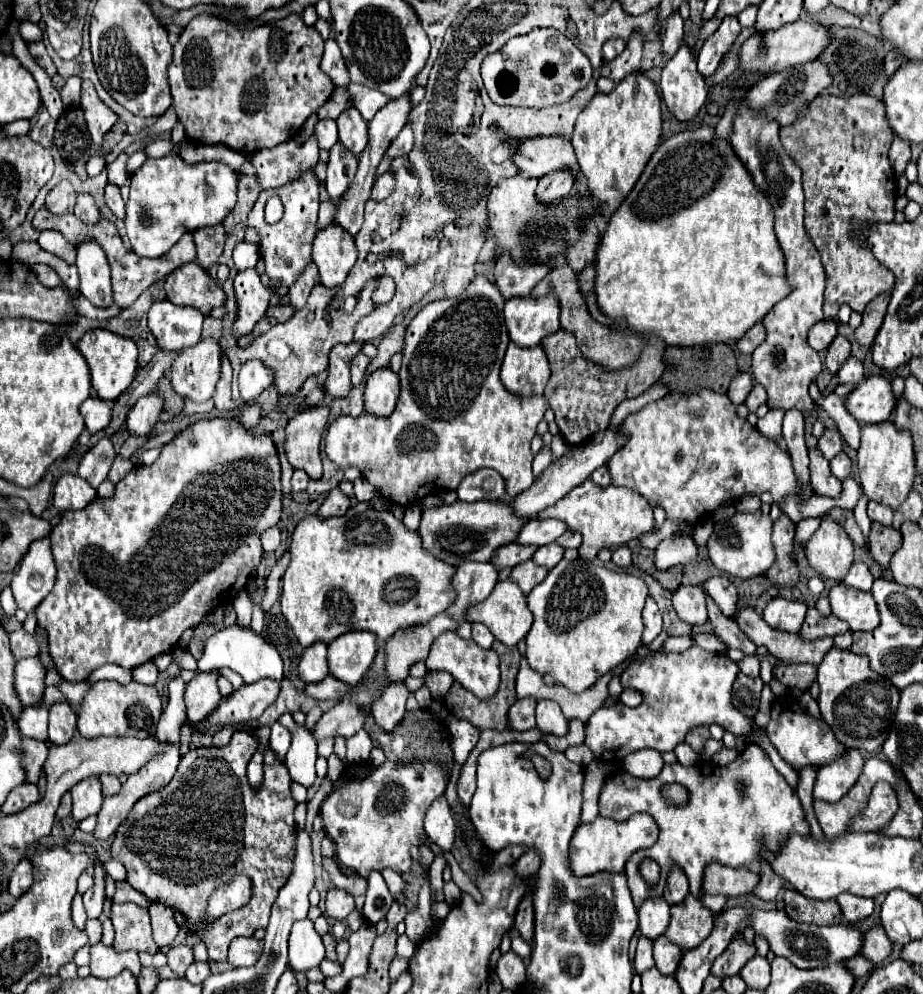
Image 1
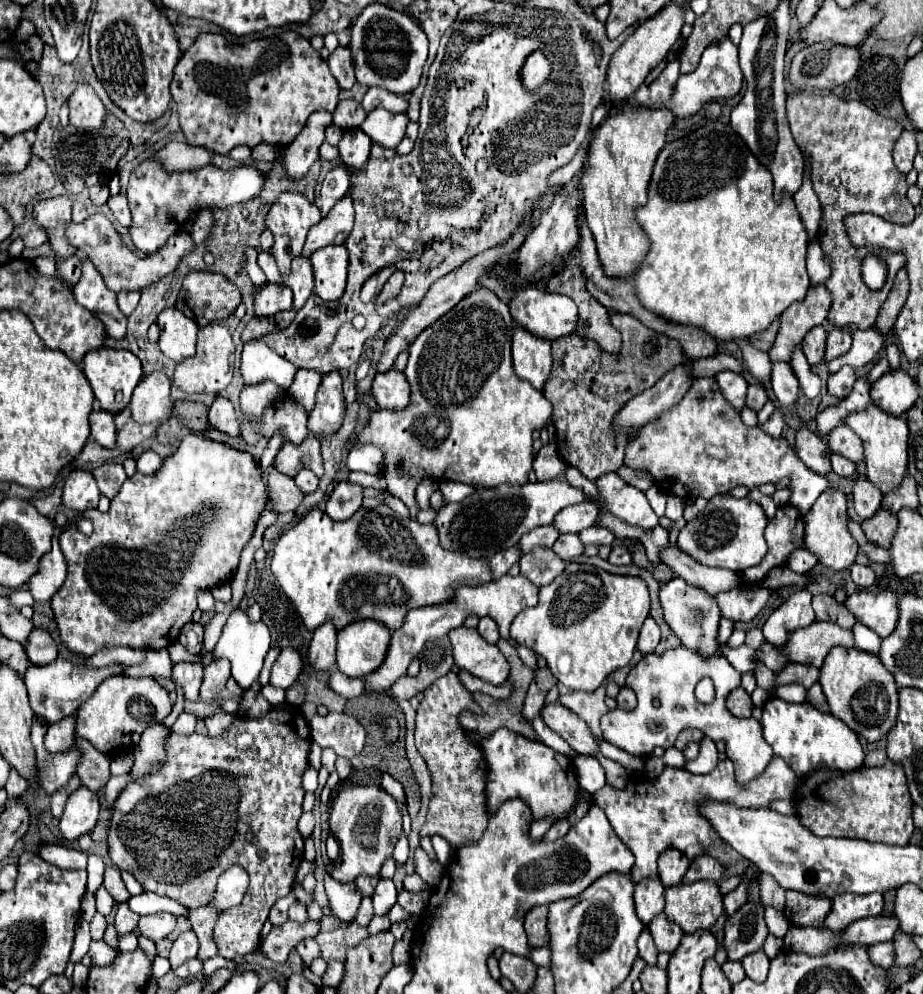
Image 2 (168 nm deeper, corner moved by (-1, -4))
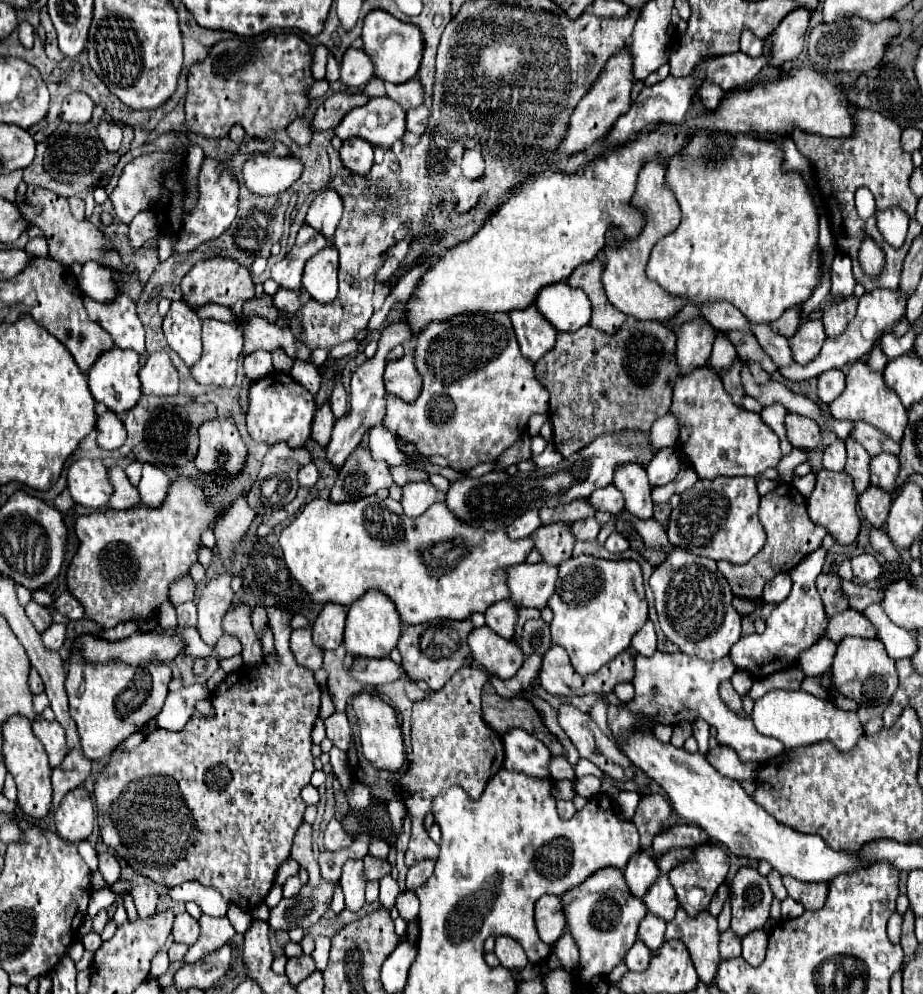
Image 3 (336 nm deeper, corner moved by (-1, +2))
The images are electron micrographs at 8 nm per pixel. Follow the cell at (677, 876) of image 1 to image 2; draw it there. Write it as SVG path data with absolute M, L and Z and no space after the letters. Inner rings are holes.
M668 847L666 851L662 851L662 855L658 857L658 871L660 871L660 881L664 883L664 887L674 887L682 883L682 877L686 875L686 869L690 867L690 861L686 855L682 855L682 851L678 851L676 847Z

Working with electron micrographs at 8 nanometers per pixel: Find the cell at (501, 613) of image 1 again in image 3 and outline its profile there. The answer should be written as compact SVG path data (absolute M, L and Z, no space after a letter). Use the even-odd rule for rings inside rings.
M546 561L530 565L514 565L508 569L508 587L512 591L512 601L518 601L520 607L538 607L542 609L554 593L558 579L558 565Z

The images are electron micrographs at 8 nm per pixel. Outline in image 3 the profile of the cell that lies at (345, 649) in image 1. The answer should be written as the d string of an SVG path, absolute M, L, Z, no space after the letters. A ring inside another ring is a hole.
M370 589L366 597L360 597L358 601L354 601L354 605L350 605L346 617L344 643L348 651L354 653L356 657L372 657L372 659L388 657L390 651L396 647L400 635L402 635L402 621L398 617L398 611L394 609L394 603L384 593Z

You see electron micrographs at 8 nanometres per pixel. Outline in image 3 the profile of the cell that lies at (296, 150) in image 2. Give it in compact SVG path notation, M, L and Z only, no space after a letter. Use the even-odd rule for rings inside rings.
M356 91L356 93L334 93L332 97L328 97L318 111L312 117L312 127L314 131L326 131L326 129L334 129L338 125L338 121L342 121L342 117L354 109L354 107L362 107L366 105L368 95L364 91Z

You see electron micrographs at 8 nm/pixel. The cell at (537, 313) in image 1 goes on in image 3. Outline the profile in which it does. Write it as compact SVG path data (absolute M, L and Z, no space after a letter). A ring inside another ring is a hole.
M566 281L544 287L536 297L536 307L558 331L578 331L590 323L590 299L582 289L572 289Z

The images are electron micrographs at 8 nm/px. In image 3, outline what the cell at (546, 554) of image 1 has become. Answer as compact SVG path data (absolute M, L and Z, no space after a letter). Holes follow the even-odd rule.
M596 517L580 519L580 521L576 521L576 523L572 525L572 533L576 535L576 539L582 539L582 541L586 541L586 539L596 539L596 535L598 535L600 529L602 529L602 525L600 525L600 521L598 521Z

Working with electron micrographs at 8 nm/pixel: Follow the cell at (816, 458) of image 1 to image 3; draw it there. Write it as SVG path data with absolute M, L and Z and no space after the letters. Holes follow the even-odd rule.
M788 413L784 425L786 425L786 439L790 441L792 447L812 451L820 443L820 429L814 419L798 413Z

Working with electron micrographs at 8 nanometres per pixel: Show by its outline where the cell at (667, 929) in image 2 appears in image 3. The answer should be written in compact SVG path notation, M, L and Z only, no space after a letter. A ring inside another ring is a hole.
M660 875L658 881L654 881L654 885L650 887L650 893L646 893L646 897L642 897L642 901L646 903L648 911L662 917L664 921L670 921L678 909L678 901L674 897L674 887L670 885L668 875Z

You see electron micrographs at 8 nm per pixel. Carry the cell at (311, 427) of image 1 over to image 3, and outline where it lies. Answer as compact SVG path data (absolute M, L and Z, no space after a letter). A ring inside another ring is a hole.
M280 443L280 445L272 445L270 451L264 455L264 461L262 461L262 467L260 467L260 473L258 473L258 479L256 483L252 485L250 493L248 493L248 505L256 511L256 513L262 513L262 515L268 515L272 511L278 511L278 509L284 509L294 497L296 497L296 491L298 491L298 471L300 467L304 467L306 463L310 463L310 453L306 449L290 449L286 443Z

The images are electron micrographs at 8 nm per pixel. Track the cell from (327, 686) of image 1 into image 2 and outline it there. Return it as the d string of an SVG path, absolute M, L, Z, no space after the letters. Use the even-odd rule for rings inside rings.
M334 671L328 679L328 687L346 699L354 699L364 691L364 681L362 679L350 679L350 677L342 675L340 671Z

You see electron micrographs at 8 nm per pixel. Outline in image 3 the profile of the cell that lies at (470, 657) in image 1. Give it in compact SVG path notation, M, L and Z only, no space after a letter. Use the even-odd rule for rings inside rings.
M480 627L470 633L470 649L478 663L500 679L510 679L524 663L524 653L516 643L498 637L490 627Z

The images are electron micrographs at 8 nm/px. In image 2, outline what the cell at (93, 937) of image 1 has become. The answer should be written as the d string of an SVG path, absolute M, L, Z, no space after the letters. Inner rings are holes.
M96 913L96 915L94 915L94 919L90 921L92 939L94 939L94 941L100 941L100 939L102 939L102 935L104 935L104 929L106 929L106 921L104 921L104 917L102 917L100 913Z

